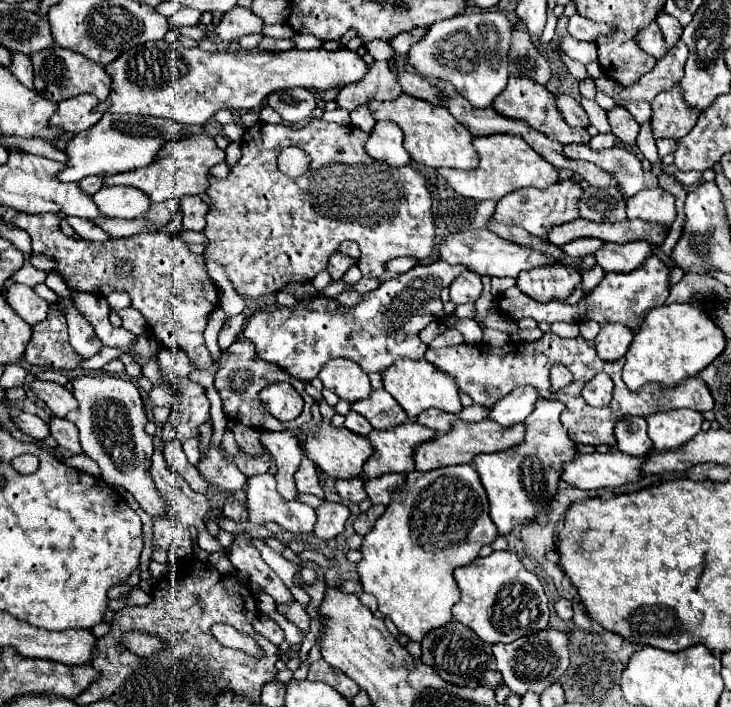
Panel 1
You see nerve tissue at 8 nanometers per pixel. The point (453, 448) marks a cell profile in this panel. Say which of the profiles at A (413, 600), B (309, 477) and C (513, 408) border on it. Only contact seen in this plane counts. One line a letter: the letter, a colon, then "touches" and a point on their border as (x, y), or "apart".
A: touches (442, 467)
B: apart
C: touches (504, 425)

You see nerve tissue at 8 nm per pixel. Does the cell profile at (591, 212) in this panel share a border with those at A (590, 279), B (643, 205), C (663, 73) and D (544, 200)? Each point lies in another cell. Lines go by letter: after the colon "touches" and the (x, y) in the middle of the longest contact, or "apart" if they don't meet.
A: apart
B: touches (625, 209)
C: apart
D: touches (578, 201)

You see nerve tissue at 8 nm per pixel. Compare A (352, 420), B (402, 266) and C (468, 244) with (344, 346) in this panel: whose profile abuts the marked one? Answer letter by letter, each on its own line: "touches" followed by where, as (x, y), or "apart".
A: apart
B: touches (408, 270)
C: touches (455, 264)

